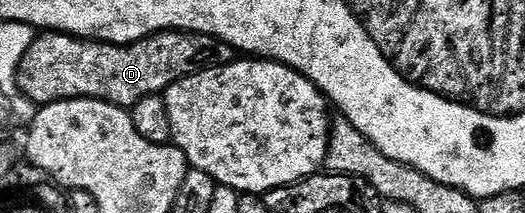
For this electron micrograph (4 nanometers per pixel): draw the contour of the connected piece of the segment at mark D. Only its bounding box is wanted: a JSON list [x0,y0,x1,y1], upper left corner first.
[16,31,234,107]

